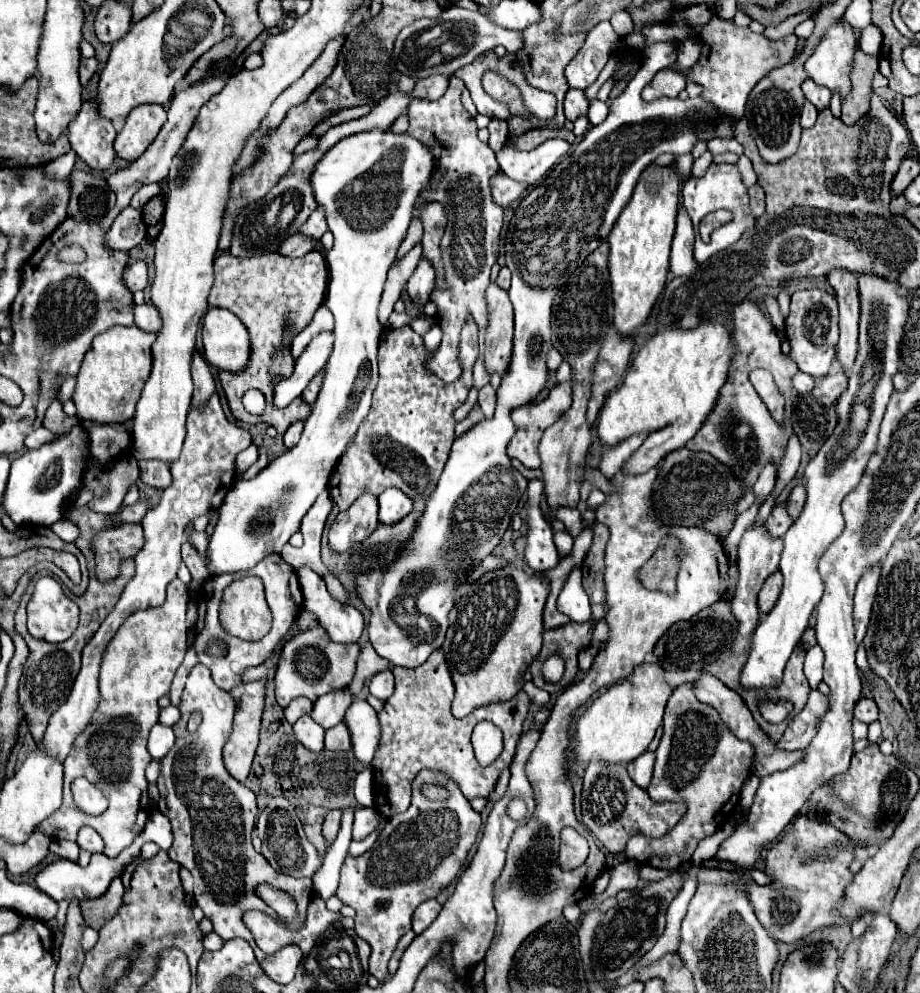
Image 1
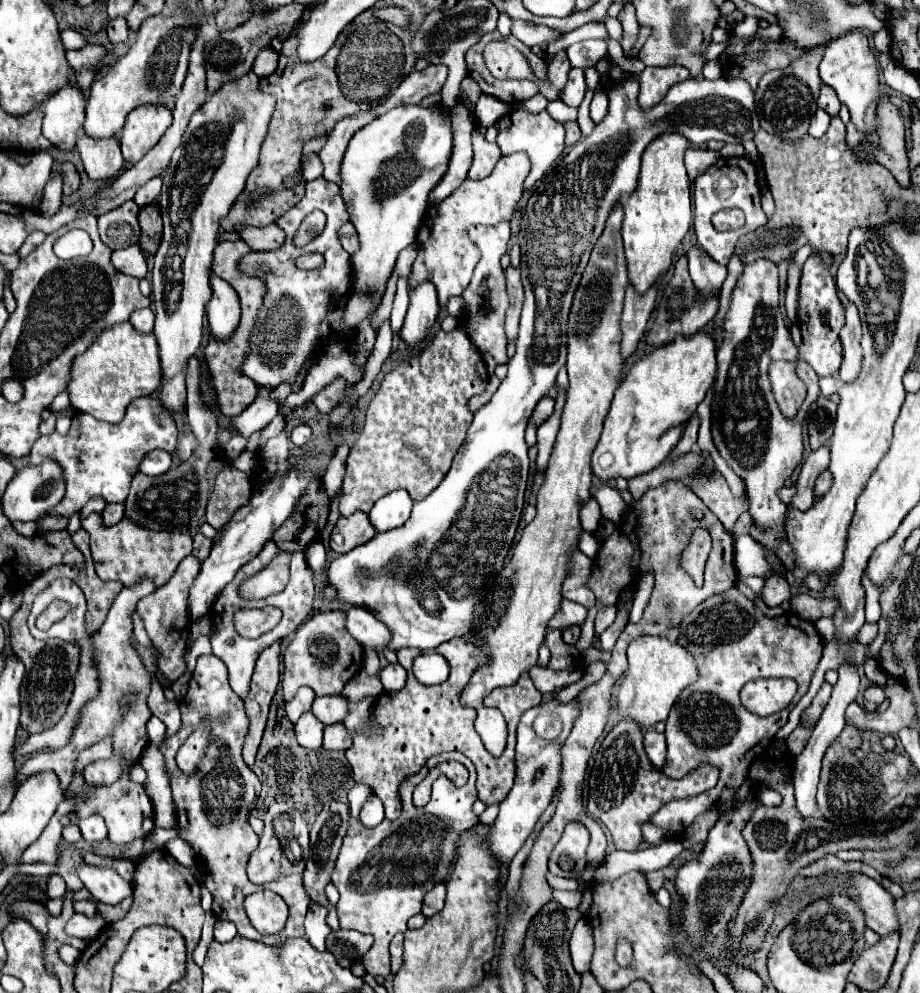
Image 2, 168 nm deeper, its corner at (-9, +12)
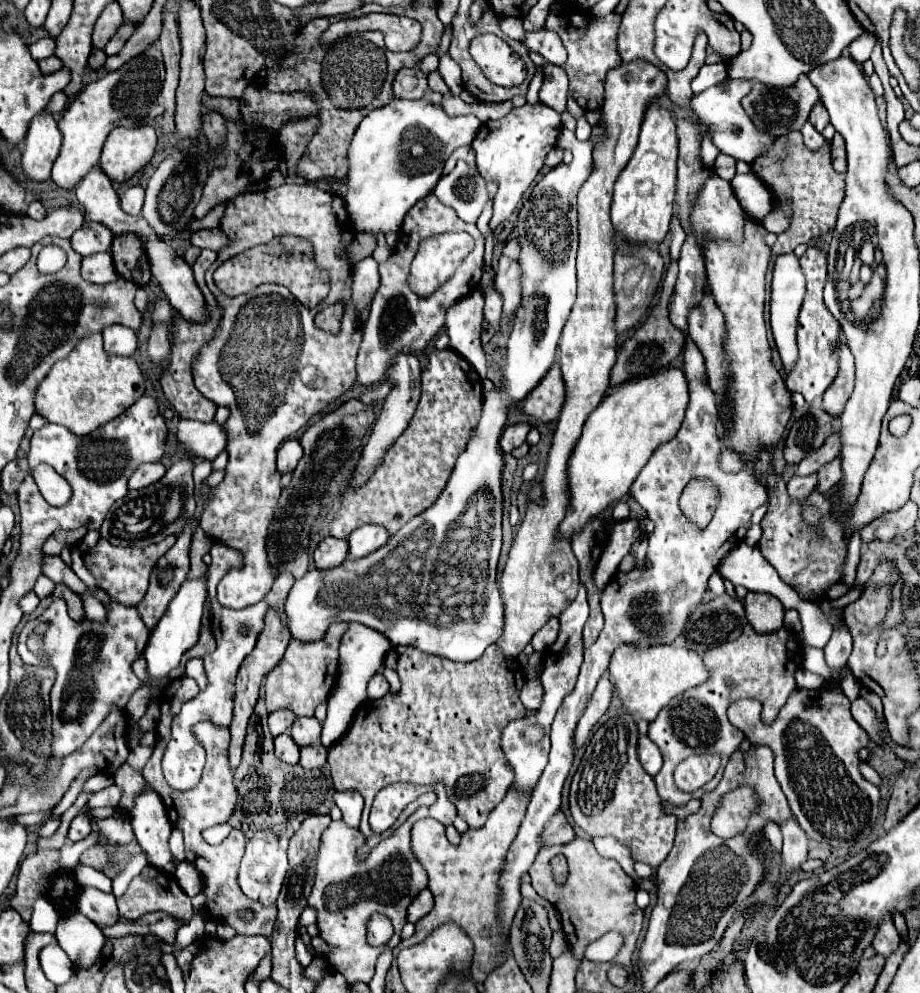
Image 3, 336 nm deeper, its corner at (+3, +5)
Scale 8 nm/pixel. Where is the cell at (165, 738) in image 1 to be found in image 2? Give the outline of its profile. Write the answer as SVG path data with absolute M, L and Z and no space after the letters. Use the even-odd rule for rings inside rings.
M150 717L146 729L148 729L150 743L154 743L156 747L160 747L164 743L164 739L166 739L166 725L158 717Z

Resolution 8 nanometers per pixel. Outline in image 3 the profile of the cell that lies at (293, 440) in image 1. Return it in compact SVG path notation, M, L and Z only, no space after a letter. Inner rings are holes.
M296 438L286 440L286 442L280 446L280 450L278 450L278 460L276 460L278 472L280 472L282 476L288 474L288 472L292 472L292 470L296 468L296 464L298 464L300 458L302 458L302 446L300 446L300 442L298 442Z

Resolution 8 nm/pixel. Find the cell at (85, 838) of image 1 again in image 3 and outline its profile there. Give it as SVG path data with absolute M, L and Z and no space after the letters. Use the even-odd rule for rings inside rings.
M78 814L72 822L70 822L70 830L68 830L68 838L72 842L84 840L88 834L92 832L92 818L86 814Z

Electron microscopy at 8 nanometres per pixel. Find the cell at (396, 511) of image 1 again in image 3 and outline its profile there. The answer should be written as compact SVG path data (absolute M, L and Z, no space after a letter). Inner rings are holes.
M378 524L360 526L358 530L352 532L352 536L348 540L346 560L364 558L364 556L376 552L380 546L384 546L384 542L388 542L388 532L382 526L378 526Z

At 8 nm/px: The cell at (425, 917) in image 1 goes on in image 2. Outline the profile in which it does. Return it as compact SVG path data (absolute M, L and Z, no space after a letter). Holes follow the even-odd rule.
M438 883L432 891L426 893L424 905L422 905L422 913L426 917L432 917L432 915L440 913L444 909L444 899L446 899L446 885L444 883Z

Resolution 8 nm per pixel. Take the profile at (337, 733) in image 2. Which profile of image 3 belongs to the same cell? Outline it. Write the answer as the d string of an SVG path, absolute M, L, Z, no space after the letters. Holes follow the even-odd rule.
M304 746L300 748L300 766L304 770L314 770L314 768L322 768L326 764L326 754L328 750L324 746Z

